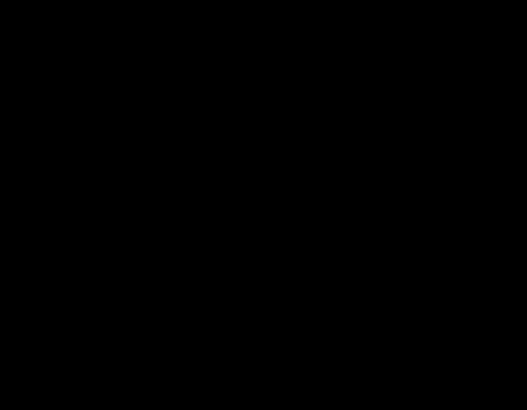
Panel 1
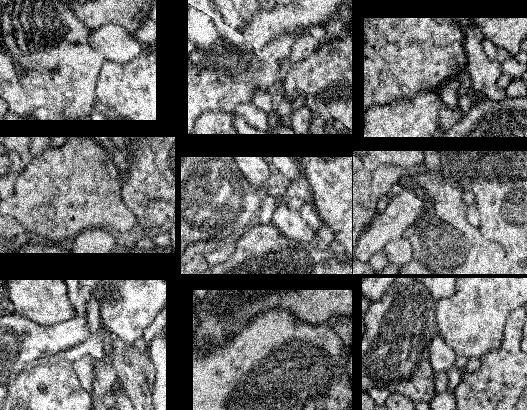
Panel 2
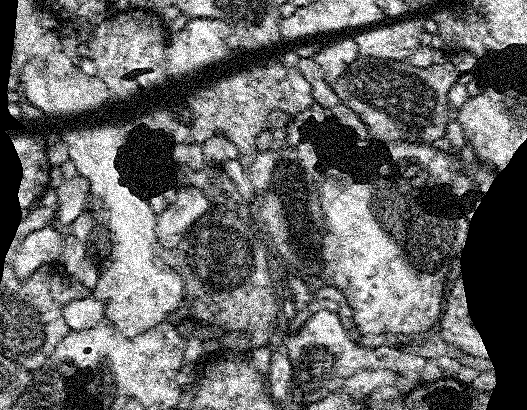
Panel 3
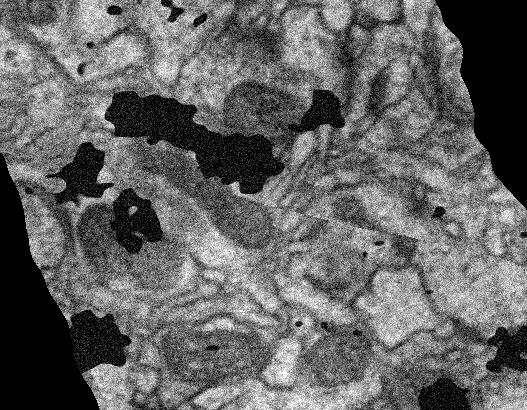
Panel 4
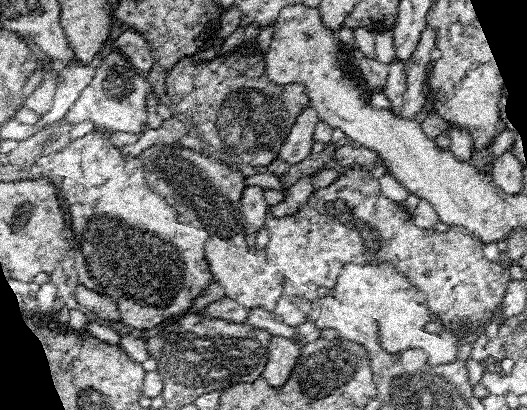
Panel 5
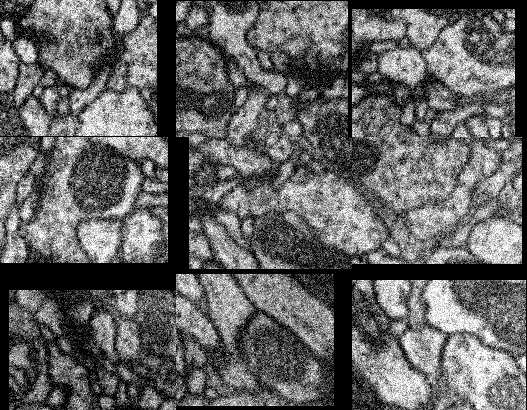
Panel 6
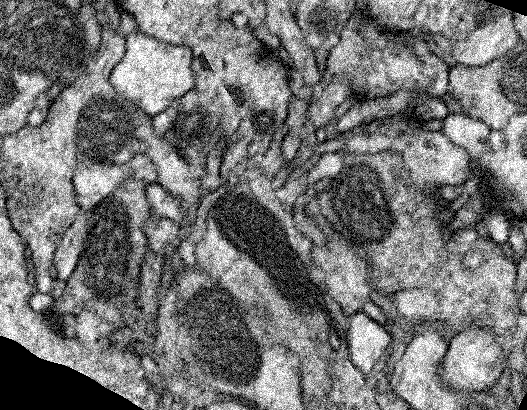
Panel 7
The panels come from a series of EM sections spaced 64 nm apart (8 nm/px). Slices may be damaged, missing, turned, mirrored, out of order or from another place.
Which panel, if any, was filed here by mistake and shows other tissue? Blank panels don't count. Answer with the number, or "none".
none

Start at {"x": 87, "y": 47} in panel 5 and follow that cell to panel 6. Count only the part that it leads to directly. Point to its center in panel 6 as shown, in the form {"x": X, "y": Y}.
{"x": 497, "y": 243}

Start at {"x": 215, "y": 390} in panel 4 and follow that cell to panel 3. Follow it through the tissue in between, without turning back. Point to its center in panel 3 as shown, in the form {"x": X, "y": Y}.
{"x": 424, "y": 57}

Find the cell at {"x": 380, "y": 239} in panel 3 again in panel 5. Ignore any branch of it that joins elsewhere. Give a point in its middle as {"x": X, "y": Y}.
{"x": 137, "y": 241}

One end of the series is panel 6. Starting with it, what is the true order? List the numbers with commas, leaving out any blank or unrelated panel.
6, 7, 4, 2, 5, 3

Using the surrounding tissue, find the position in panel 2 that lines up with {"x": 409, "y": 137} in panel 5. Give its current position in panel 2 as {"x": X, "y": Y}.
{"x": 263, "y": 18}

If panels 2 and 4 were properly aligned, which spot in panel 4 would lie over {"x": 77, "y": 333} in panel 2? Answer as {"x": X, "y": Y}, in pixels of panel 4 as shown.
{"x": 73, "y": 66}

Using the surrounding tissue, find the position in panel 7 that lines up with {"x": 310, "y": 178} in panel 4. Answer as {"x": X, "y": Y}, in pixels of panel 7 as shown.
{"x": 295, "y": 162}

